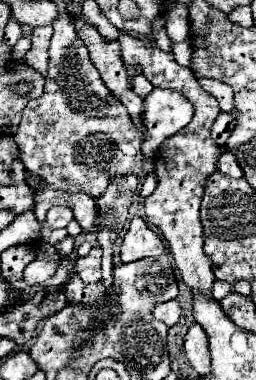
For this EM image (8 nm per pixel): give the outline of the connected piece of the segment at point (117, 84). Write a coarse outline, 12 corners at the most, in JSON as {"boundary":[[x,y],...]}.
{"boundary":[[74,16],[76,34],[90,52],[112,96],[128,108],[136,128],[142,100],[128,84],[120,42],[106,42],[98,30]]}

